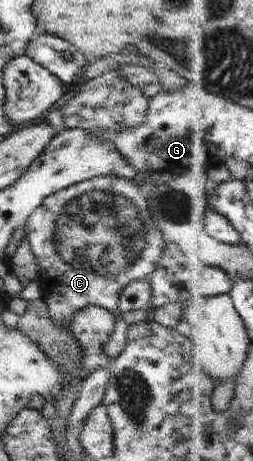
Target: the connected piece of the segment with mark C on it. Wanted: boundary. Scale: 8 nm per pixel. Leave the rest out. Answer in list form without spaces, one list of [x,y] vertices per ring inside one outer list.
[[[99,175],[69,186],[44,199],[26,222],[26,237],[32,253],[43,269],[38,281],[42,298],[46,298],[51,318],[64,329],[69,329],[72,316],[79,309],[100,306],[113,313],[115,328],[105,345],[106,353],[113,359],[122,353],[127,342],[127,327],[119,310],[120,292],[131,281],[147,279],[159,264],[164,246],[162,232],[149,210],[149,198],[140,190],[140,184],[122,180],[113,175]]]

